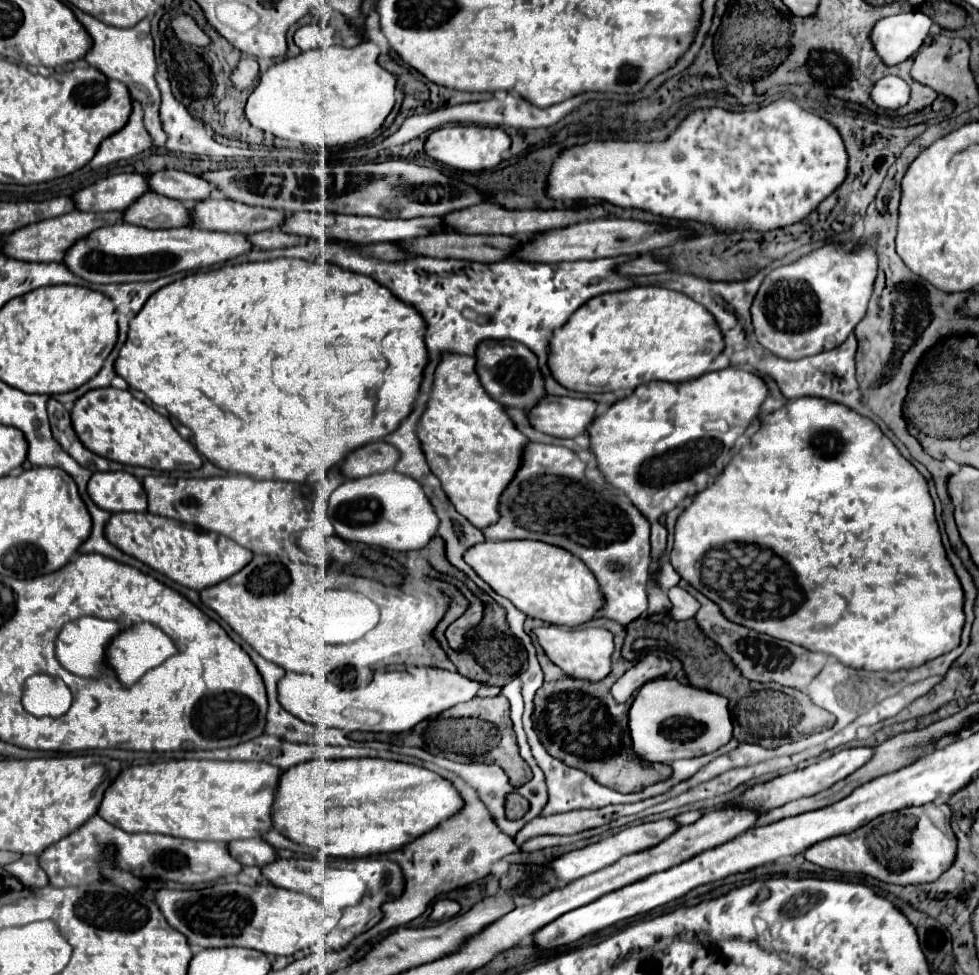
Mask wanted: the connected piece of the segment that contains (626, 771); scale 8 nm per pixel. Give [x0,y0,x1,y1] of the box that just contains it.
[532,622,672,794]

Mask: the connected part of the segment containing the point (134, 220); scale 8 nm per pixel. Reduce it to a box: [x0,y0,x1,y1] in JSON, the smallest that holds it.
[122,194,190,228]

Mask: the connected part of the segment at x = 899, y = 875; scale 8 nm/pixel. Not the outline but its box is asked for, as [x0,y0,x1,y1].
[806,804,956,884]

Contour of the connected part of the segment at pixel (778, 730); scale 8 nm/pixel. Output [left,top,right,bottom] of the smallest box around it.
[632,614,836,748]

